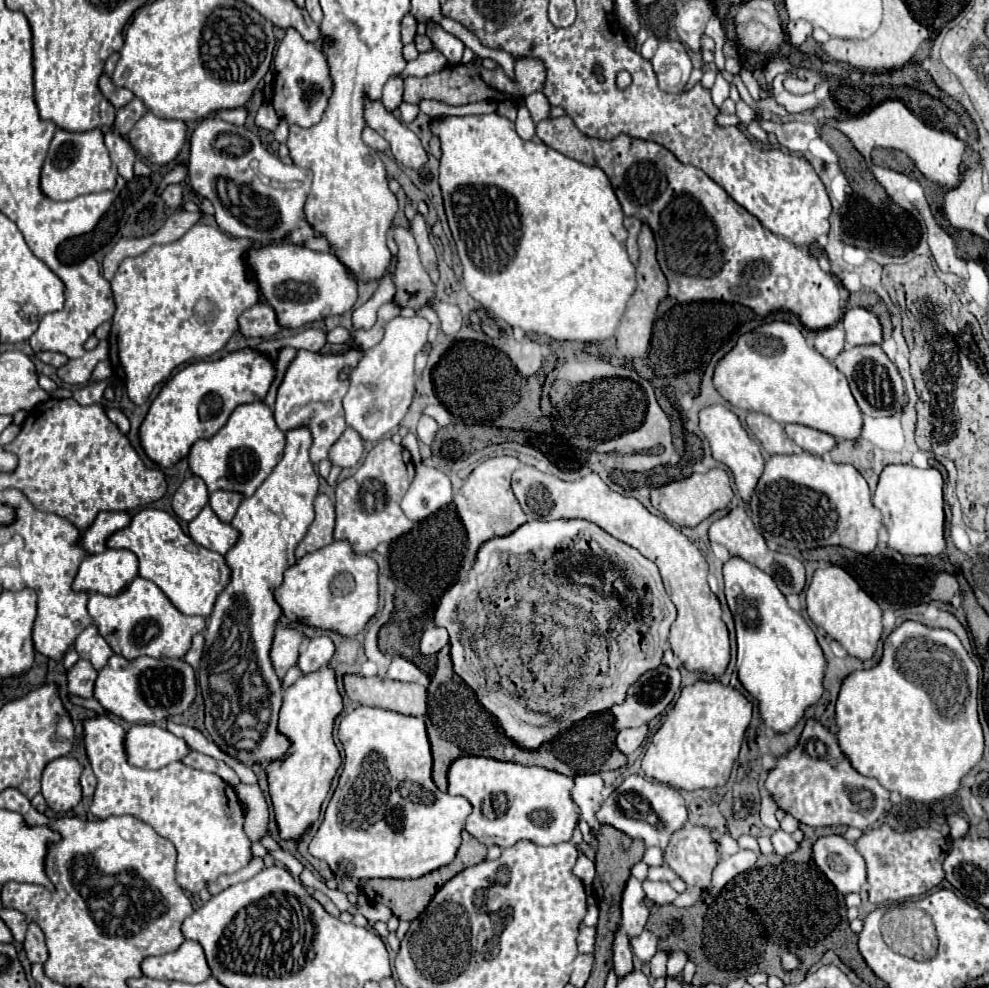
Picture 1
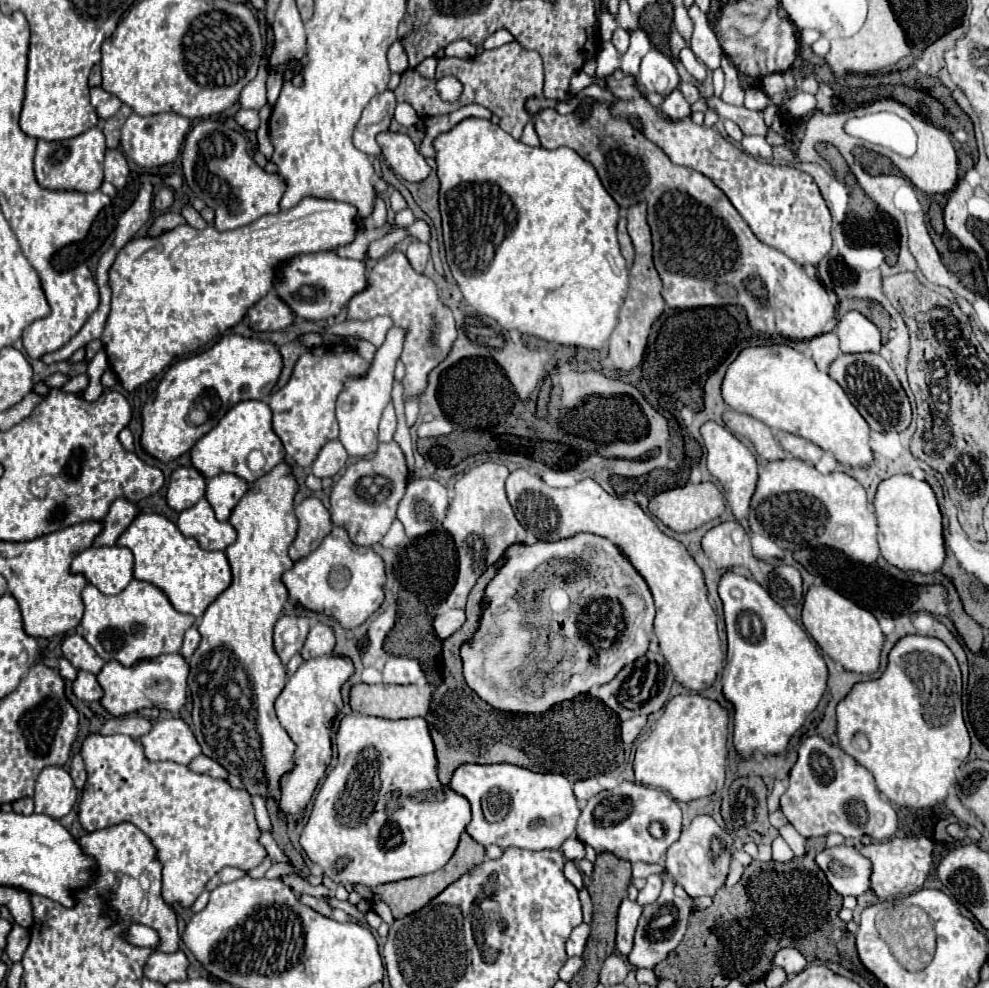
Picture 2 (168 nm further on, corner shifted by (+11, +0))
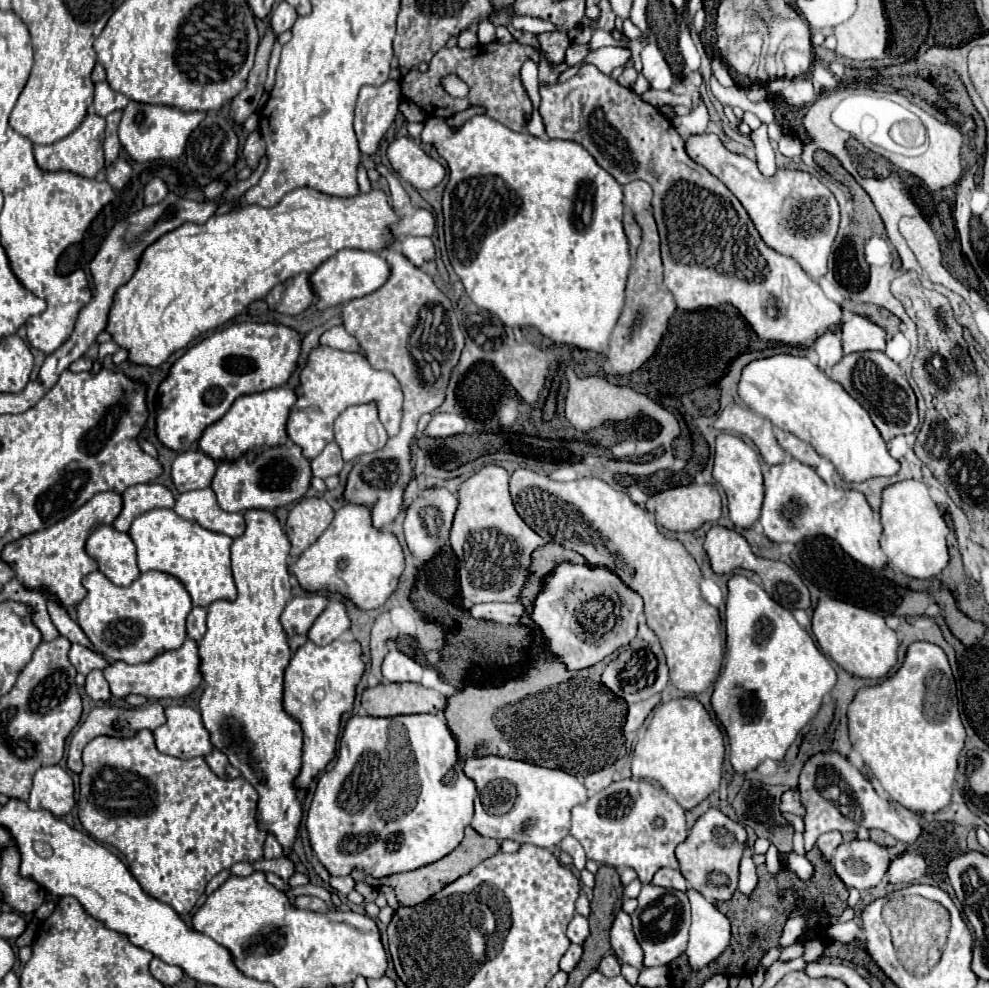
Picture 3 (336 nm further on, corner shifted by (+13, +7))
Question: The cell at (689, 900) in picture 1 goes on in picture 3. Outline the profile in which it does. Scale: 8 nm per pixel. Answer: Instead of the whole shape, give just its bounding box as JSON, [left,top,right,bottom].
[610,911,642,969]

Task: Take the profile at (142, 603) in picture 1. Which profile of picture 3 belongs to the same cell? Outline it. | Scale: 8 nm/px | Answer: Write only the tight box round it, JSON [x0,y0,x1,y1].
[78,571,192,665]

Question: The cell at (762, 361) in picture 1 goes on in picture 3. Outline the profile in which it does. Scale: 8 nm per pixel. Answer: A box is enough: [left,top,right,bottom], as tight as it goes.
[738,353,900,483]

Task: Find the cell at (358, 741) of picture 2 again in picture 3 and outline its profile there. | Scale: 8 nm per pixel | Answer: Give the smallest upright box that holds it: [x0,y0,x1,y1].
[306,713,476,877]

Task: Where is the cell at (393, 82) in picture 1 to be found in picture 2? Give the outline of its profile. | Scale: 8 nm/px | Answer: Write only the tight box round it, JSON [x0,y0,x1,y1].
[354,90,396,156]

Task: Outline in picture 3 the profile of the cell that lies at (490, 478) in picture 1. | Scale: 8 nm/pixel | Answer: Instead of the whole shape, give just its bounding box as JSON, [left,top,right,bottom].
[450,465,546,609]

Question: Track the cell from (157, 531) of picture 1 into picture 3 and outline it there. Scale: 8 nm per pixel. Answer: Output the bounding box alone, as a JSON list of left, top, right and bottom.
[128,509,236,607]

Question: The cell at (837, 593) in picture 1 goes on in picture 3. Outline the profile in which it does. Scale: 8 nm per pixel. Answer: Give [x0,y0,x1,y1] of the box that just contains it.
[812,597,896,679]

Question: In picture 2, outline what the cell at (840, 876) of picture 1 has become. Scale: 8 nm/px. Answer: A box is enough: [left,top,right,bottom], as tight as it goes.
[816,846,872,896]

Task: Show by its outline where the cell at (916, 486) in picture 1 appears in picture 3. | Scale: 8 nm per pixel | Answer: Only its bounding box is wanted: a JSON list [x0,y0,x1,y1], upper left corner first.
[880,479,948,579]

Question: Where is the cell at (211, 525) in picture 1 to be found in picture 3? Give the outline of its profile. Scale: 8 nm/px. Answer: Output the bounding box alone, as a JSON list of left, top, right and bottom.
[174,487,246,537]

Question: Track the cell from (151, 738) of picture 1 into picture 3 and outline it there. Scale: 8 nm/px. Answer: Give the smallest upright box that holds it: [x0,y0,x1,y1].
[152,707,212,759]

